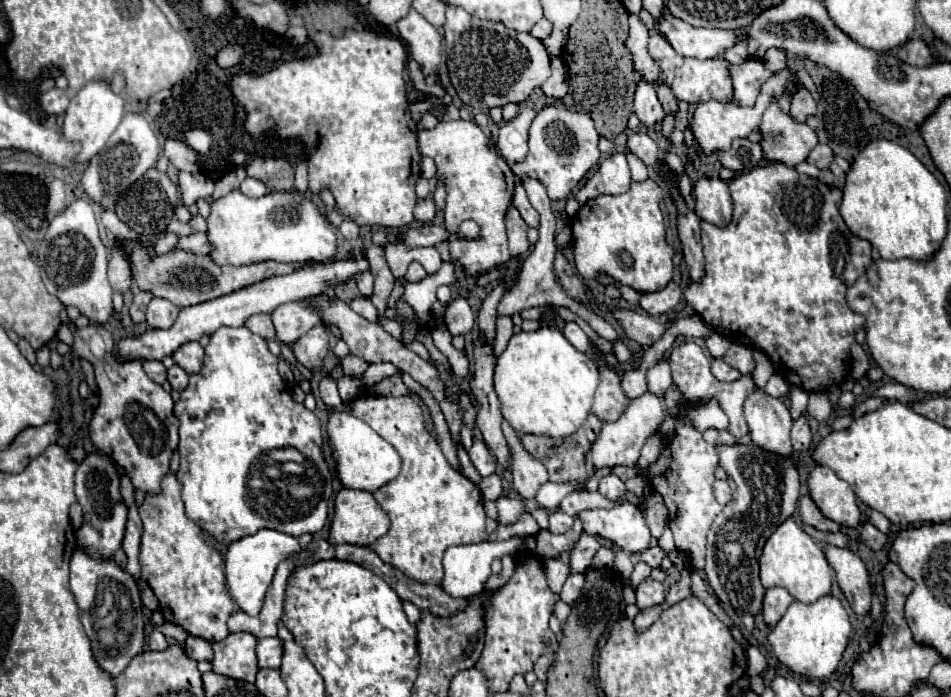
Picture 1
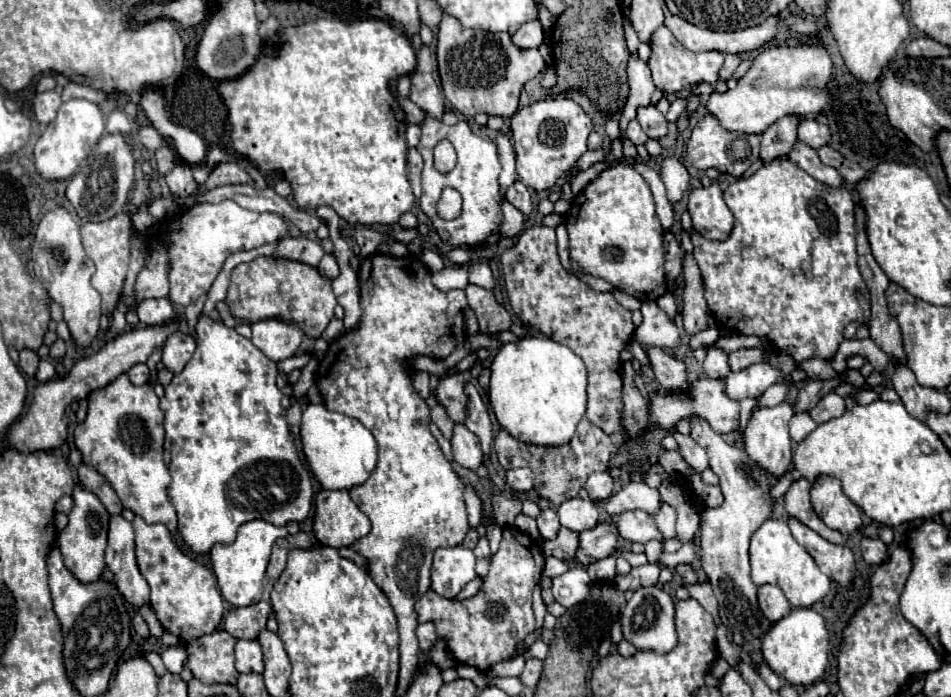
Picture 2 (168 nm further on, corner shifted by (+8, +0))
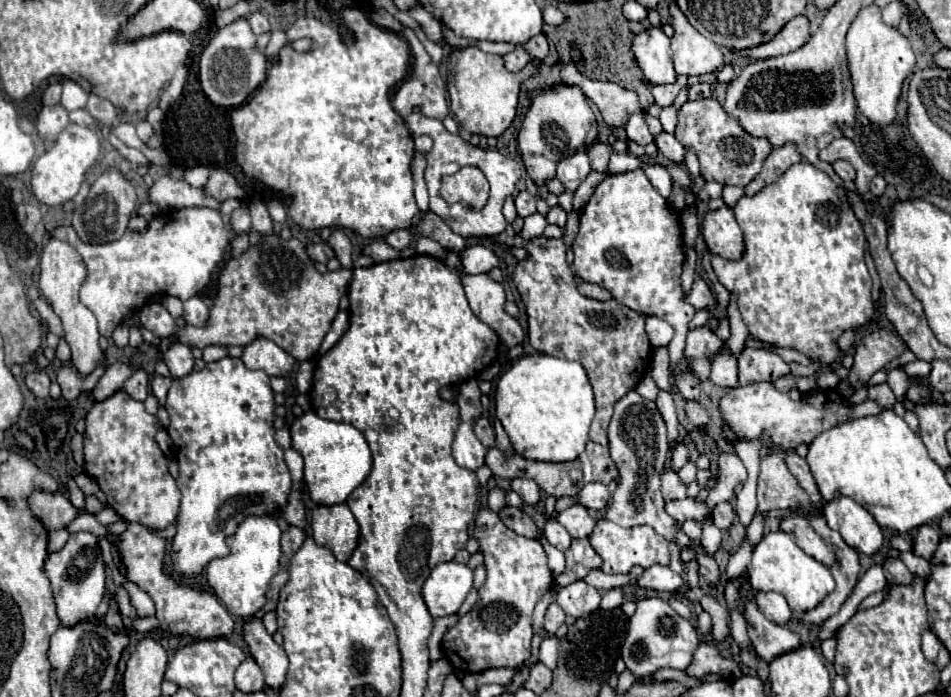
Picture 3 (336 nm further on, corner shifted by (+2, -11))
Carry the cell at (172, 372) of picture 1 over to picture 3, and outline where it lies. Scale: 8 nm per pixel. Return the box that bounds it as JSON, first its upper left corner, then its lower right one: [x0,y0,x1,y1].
[151,375,171,405]

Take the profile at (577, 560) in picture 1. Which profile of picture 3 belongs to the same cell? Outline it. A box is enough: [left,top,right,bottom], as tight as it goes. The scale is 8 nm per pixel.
[589,519,671,575]

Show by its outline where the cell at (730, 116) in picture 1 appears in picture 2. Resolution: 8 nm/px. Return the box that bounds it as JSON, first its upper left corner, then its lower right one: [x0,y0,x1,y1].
[707,40,833,134]

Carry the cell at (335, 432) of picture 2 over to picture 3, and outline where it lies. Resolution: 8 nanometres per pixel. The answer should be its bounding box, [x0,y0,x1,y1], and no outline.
[291,411,371,505]

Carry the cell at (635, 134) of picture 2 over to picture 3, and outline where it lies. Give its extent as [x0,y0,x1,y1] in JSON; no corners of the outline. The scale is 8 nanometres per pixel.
[625,111,653,147]

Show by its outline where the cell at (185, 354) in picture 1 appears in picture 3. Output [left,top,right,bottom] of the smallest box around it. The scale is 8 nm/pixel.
[163,343,193,379]

